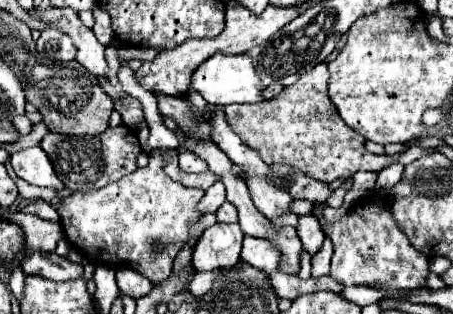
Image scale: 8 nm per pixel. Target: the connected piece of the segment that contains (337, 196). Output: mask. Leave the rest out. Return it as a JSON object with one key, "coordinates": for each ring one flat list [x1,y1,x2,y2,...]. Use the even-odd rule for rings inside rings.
{"coordinates":[[348,179,348,183,346,185,342,185,340,189,336,189,334,193,332,193,332,197,328,199,328,205,330,207,334,207,334,209,338,209,338,207,342,207,344,195,346,195,346,191,352,187,352,179]]}

